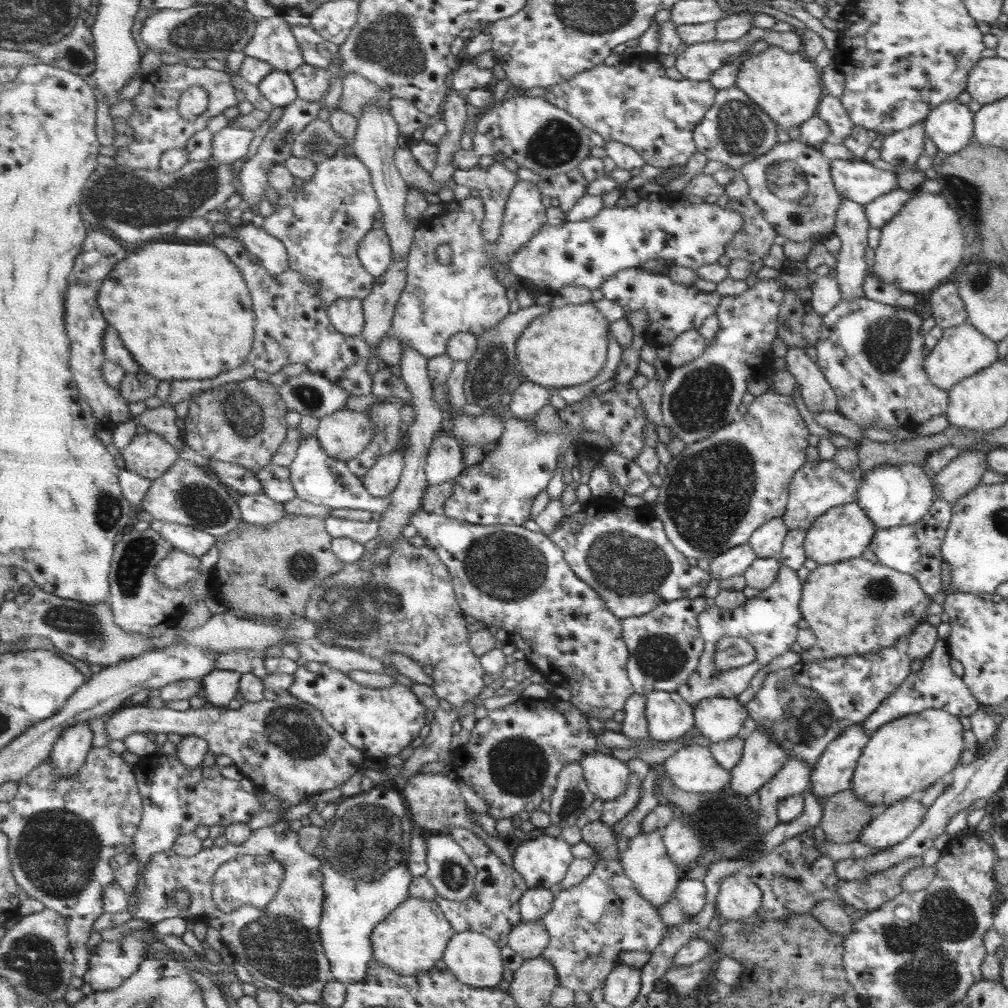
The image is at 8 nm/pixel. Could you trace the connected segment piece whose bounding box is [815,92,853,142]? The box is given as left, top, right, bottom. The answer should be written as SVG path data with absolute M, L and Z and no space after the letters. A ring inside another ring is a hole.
M824 92L817 104L815 116L821 118L829 127L832 142L841 142L852 131L853 124L848 118L847 112L842 108L838 97Z

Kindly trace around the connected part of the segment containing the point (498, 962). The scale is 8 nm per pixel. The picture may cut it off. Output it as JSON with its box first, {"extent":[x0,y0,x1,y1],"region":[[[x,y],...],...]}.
{"extent":[443,932,504,988],"region":[[[463,932],[453,936],[445,950],[443,961],[448,970],[465,984],[473,985],[477,988],[496,987],[503,980],[504,957],[502,949],[495,940],[489,938],[481,932]]]}

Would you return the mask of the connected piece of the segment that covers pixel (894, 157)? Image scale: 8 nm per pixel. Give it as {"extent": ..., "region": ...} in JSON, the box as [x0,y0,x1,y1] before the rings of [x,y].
{"extent":[878,123,925,172],"region":[[[917,123],[905,130],[885,135],[878,150],[880,159],[903,172],[918,161],[925,137],[922,124]]]}

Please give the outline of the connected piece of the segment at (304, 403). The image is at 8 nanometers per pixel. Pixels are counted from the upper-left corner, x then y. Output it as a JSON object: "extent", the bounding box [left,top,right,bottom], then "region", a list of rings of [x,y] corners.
{"extent":[277,372,352,421],"region":[[[316,372],[288,377],[288,380],[277,388],[289,410],[298,412],[303,417],[311,415],[317,421],[345,408],[349,396],[352,395],[338,384],[333,384],[325,375]]]}

